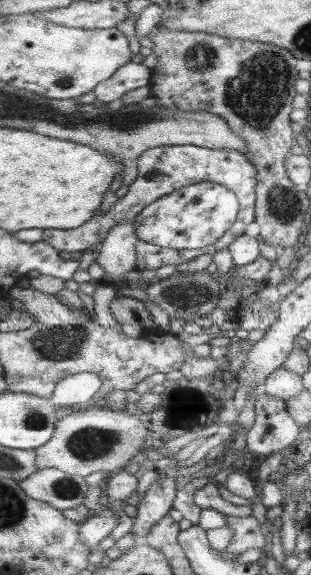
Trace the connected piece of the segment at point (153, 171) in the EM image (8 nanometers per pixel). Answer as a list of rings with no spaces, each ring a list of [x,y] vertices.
[[[193,144],[159,147],[147,151],[140,158],[138,164],[140,175],[136,182],[130,186],[130,192],[122,199],[119,198],[110,210],[97,210],[95,218],[77,229],[45,230],[43,240],[53,244],[53,247],[61,252],[70,252],[74,256],[78,256],[87,249],[95,248],[100,241],[104,243],[115,226],[137,218],[147,207],[155,202],[162,201],[168,194],[173,194],[175,191],[185,189],[185,187],[191,187],[195,183],[207,183],[209,181],[229,187],[231,191],[237,193],[242,208],[235,225],[215,245],[205,248],[203,252],[193,253],[187,250],[169,248],[167,249],[169,253],[163,253],[166,249],[161,247],[137,247],[139,270],[158,270],[171,264],[180,267],[183,263],[191,262],[194,255],[201,255],[202,253],[216,257],[221,251],[230,249],[232,243],[241,237],[253,222],[257,222],[259,172],[257,172],[257,168],[252,161],[249,160],[248,155],[237,151],[237,149],[205,148]]]

